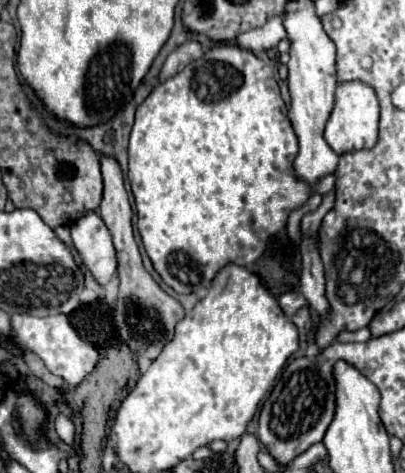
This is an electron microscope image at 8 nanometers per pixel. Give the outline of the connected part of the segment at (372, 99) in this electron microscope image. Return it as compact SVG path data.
M360 81L340 83L336 89L336 103L332 115L326 123L324 139L338 155L360 151L360 149L372 149L378 143L378 119L380 119L380 109L372 87Z

